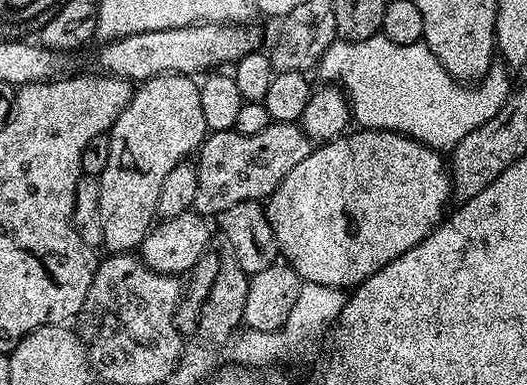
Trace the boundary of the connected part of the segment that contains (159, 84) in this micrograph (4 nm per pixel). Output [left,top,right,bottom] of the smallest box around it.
[99,73,207,254]

